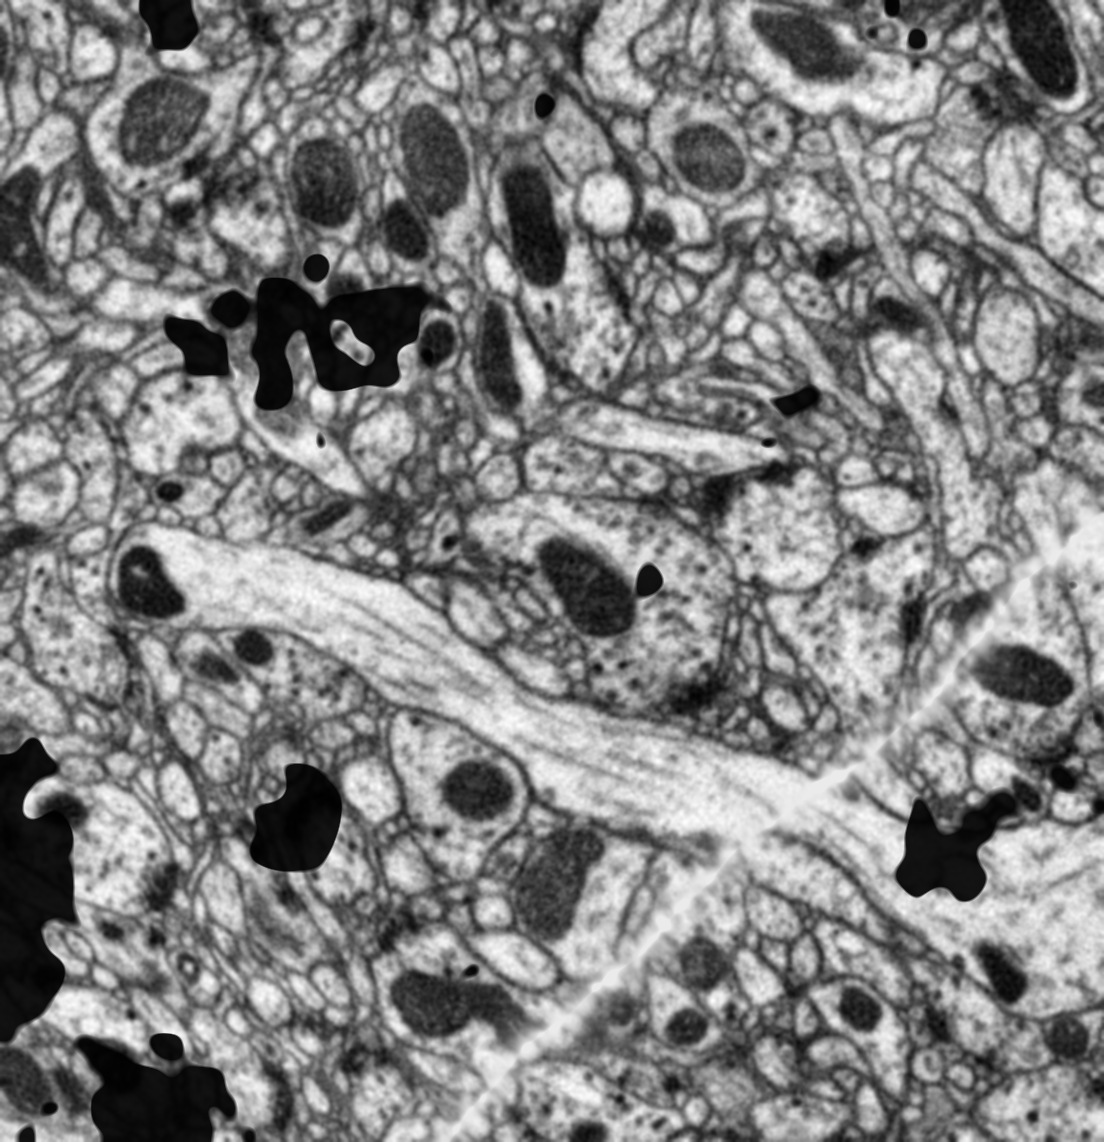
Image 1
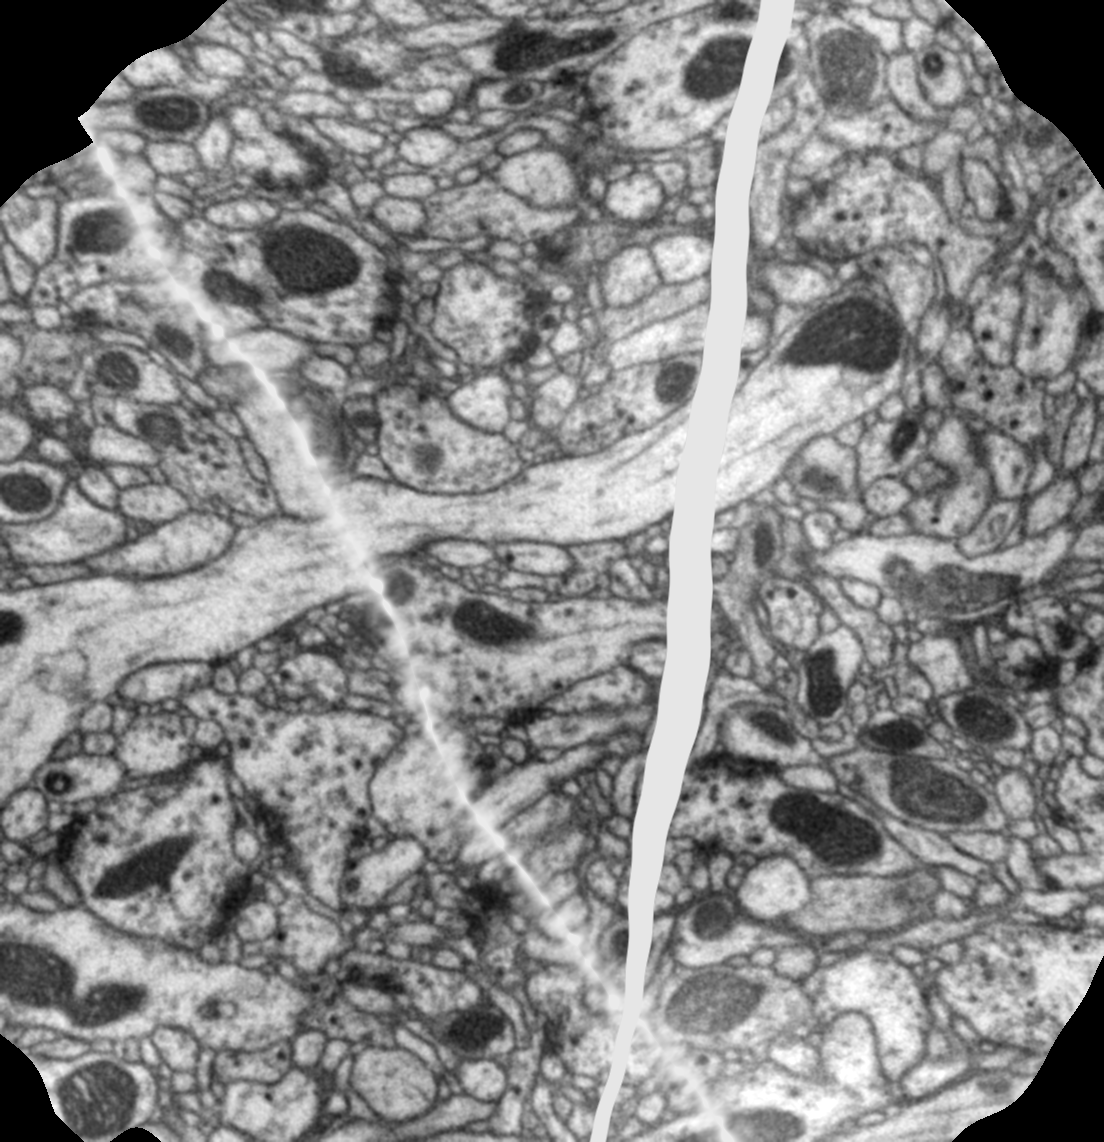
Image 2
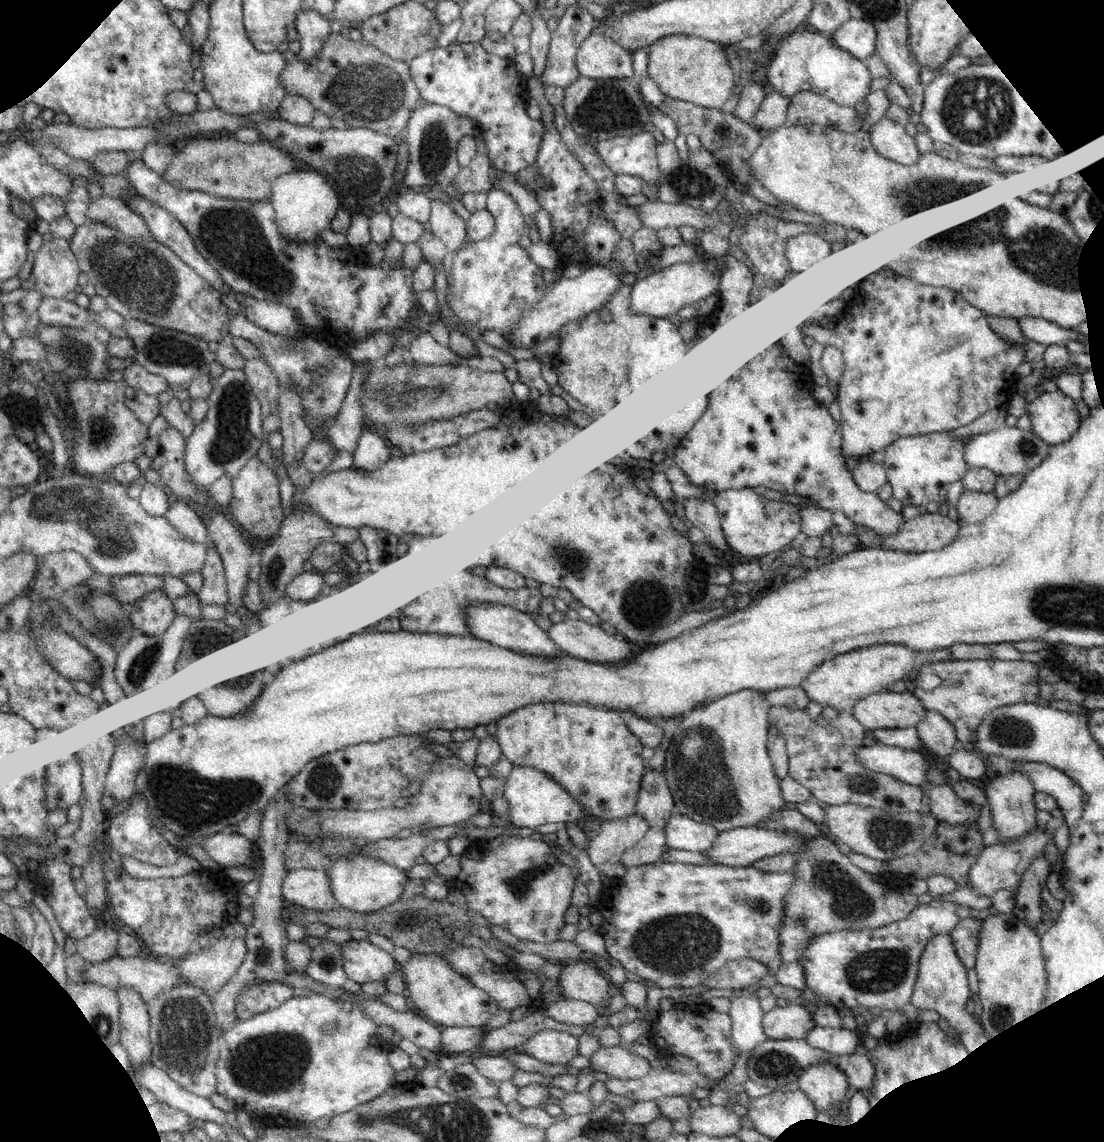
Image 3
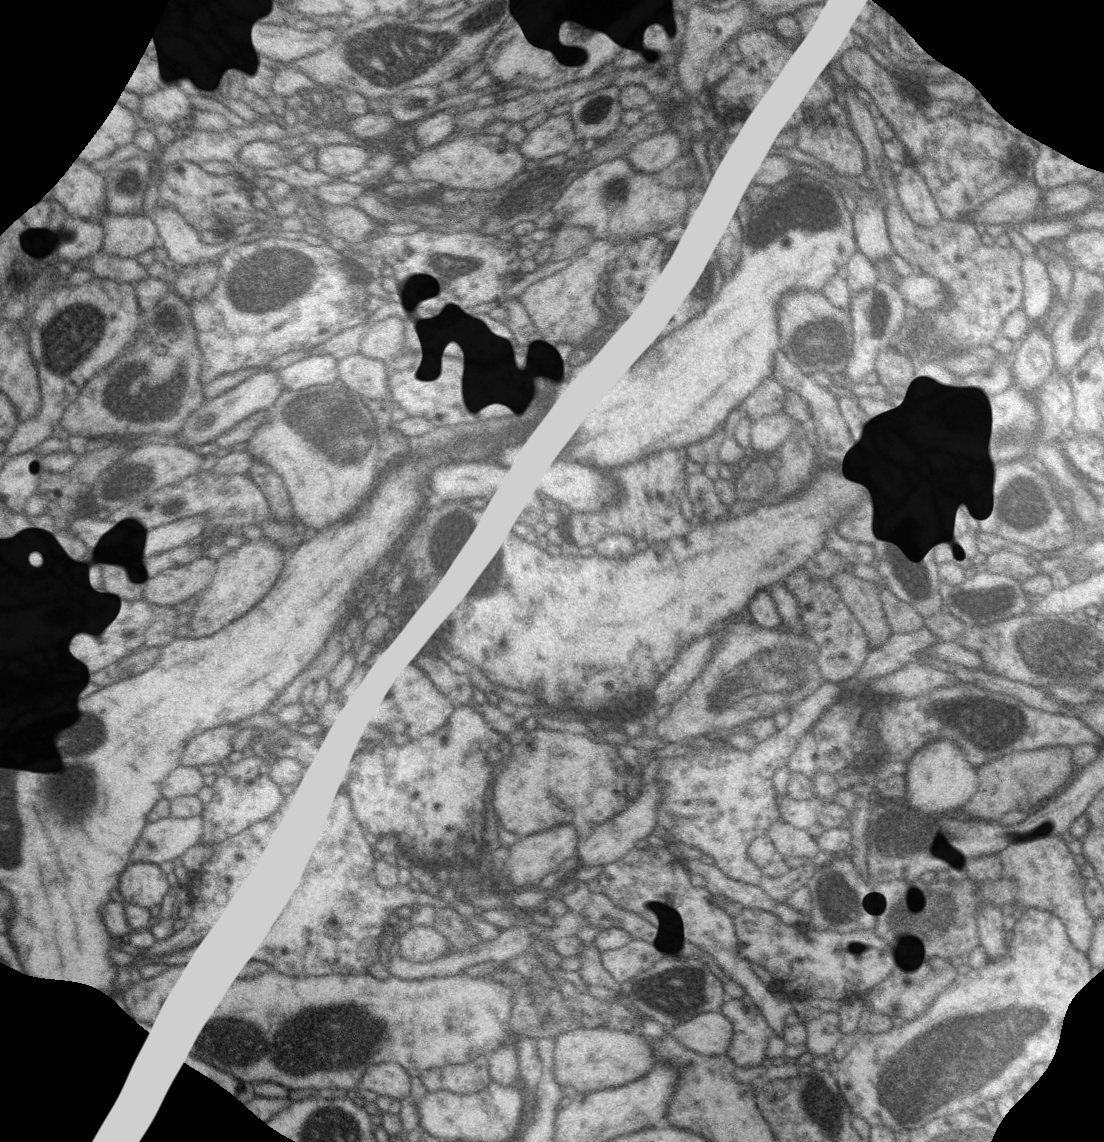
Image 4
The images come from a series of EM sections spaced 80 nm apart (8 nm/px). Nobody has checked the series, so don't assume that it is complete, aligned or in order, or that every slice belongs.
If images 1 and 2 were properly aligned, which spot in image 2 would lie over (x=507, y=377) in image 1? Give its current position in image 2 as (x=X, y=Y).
(x=749, y=723)

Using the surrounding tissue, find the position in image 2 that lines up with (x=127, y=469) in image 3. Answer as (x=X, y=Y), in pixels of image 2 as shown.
(x=923, y=629)

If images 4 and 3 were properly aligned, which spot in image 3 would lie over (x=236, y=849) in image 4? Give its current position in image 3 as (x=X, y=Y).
(x=945, y=413)

